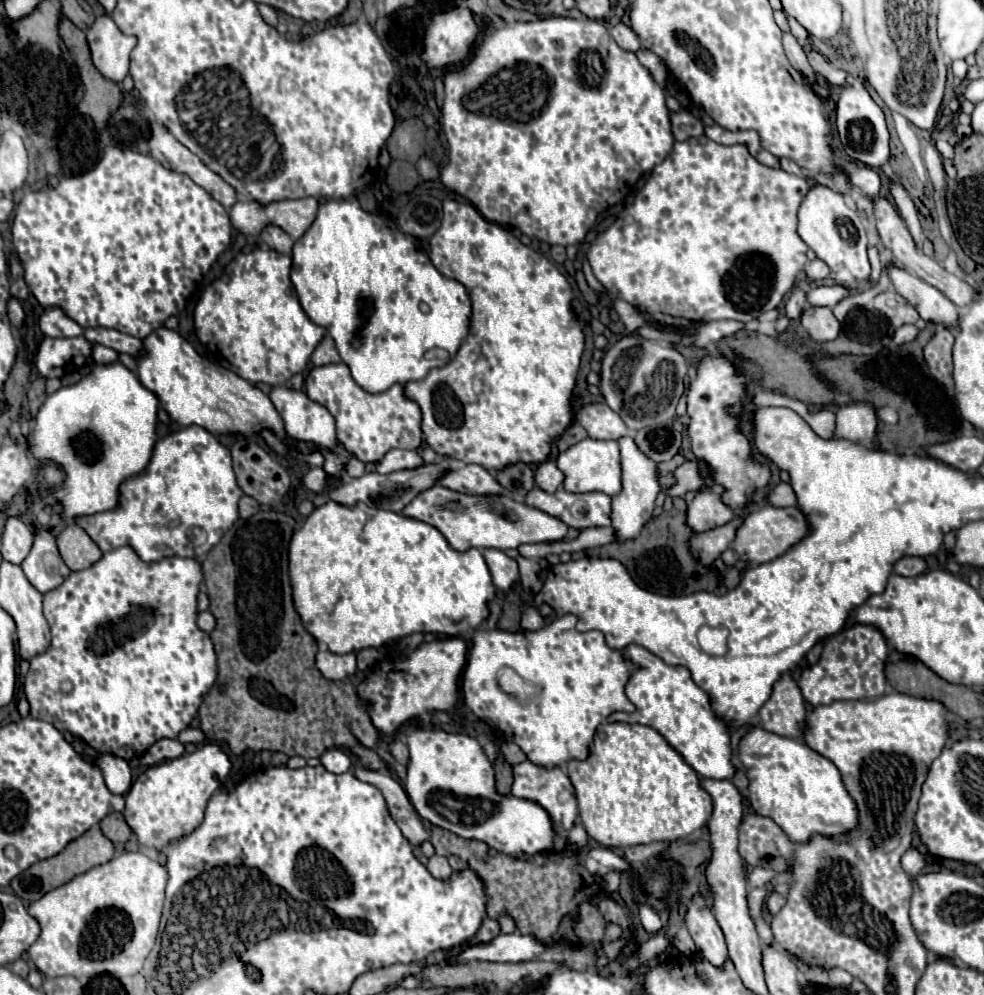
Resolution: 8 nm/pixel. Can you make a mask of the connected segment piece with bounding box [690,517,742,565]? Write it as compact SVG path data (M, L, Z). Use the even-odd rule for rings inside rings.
M736 517L728 521L724 527L716 527L716 529L710 529L708 533L698 535L690 543L690 549L702 561L702 565L712 565L732 545L732 539L736 537L736 527L740 527L740 523L742 523L742 517Z

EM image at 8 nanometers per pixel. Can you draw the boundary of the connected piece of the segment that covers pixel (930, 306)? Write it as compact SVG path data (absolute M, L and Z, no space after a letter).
M888 263L888 273L890 273L890 281L894 285L894 289L918 311L918 315L924 321L942 325L950 331L956 331L958 325L958 307L948 301L938 289L934 289L932 285L924 283L922 279L910 275L906 269L898 267L894 269Z

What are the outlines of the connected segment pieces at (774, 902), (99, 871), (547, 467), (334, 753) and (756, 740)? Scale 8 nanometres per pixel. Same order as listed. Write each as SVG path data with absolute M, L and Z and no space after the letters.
M770 893L768 899L766 899L766 909L770 915L776 915L786 903L786 897L784 895L778 895L778 893Z
M120 853L104 865L96 865L82 875L76 875L68 883L48 891L38 901L32 901L28 913L38 919L42 931L30 945L28 953L38 971L46 977L72 975L72 977L96 977L108 973L114 977L136 975L142 971L146 955L152 951L158 937L158 923L164 905L164 887L168 881L166 869L146 857L144 853Z
M552 461L540 463L534 475L536 475L536 485L538 485L542 491L548 491L548 493L554 493L554 491L562 485L562 481L564 481L562 471L560 471Z
M328 749L320 757L320 763L330 773L346 773L350 769L350 757L342 749Z
M752 725L740 739L738 759L746 769L752 809L764 817L772 817L792 841L806 843L812 833L840 835L856 827L856 805L842 785L836 765L800 739L782 737L760 725Z

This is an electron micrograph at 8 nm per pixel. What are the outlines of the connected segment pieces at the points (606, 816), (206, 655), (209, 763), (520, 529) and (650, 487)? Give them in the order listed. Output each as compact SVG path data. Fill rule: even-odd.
M602 723L596 729L588 759L568 761L568 777L576 789L578 815L586 833L604 847L676 841L704 827L712 815L712 797L702 789L698 773L668 745L658 731L646 725Z
M118 547L114 551L104 553L94 565L90 565L84 571L76 571L70 573L70 577L54 591L44 595L44 617L48 619L50 625L50 633L52 633L52 643L50 649L38 657L34 657L30 661L30 671L26 675L24 681L24 693L26 699L30 703L30 717L34 719L42 719L52 723L58 731L70 731L76 737L84 739L92 749L96 749L98 753L110 753L116 757L122 757L126 761L140 757L144 751L148 751L148 747L164 737L168 739L176 739L178 733L182 729L186 729L190 725L190 721L196 717L198 707L202 703L202 695L208 693L212 689L212 685L216 683L216 653L214 653L214 645L208 637L208 633L204 633L202 629L198 629L196 625L196 617L198 617L198 607L196 607L196 595L200 591L200 583L202 583L202 565L196 559L182 559L182 557L168 557L156 563L146 563L142 561L132 547ZM64 681L74 683L74 689L70 693L60 691L60 685Z
M204 745L190 755L148 767L124 795L124 817L128 827L136 833L138 843L162 851L172 841L190 835L202 823L206 803L228 771L230 759L218 745Z
M442 485L430 487L424 491L424 495L416 495L408 507L402 511L404 515L424 521L432 527L436 527L456 551L466 551L470 547L476 549L516 549L522 543L554 543L562 541L568 527L548 513L528 507L524 501L512 499L512 495L468 495L458 493L452 489L446 489Z
M630 437L620 439L618 445L622 453L622 493L612 499L612 529L616 533L616 541L624 543L638 537L642 527L650 521L654 513L654 499L660 493L660 485L656 463L642 455Z

